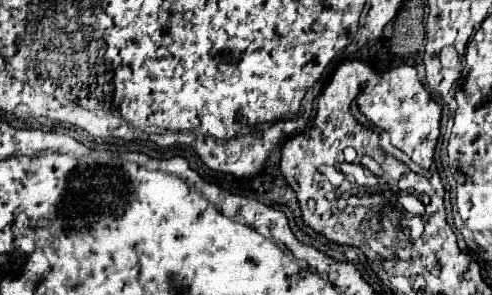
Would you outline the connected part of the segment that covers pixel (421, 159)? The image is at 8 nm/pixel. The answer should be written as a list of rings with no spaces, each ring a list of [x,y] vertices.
[[[401,65],[389,73],[375,73],[368,78],[357,97],[361,113],[365,113],[371,123],[391,135],[391,143],[407,153],[417,165],[435,173],[433,151],[439,139],[441,107],[431,99],[429,91],[421,85],[417,69]]]

